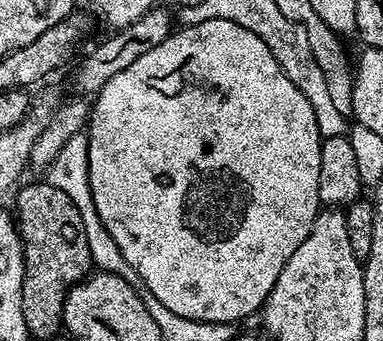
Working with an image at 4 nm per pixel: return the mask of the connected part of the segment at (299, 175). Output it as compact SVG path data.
M215 18L214 20L202 20L193 26L180 26L173 29L172 35L166 40L162 40L162 44L158 44L158 48L150 48L150 52L146 52L146 56L138 56L138 60L134 60L134 64L130 64L130 68L122 68L122 72L118 72L118 76L110 76L110 80L106 80L104 87L94 95L94 101L91 103L86 125L88 179L92 189L94 208L98 212L100 223L104 225L104 229L110 232L110 236L118 244L126 264L130 264L130 268L134 268L136 277L141 283L144 281L143 289L145 291L148 289L147 293L166 308L170 308L170 312L195 322L235 322L240 324L243 323L243 318L250 317L255 310L257 313L263 307L264 301L268 299L268 294L274 288L282 268L286 268L290 256L294 256L294 252L298 252L298 248L302 245L302 240L306 240L306 236L310 236L310 228L314 228L316 215L322 209L322 203L318 196L318 164L322 160L320 151L322 139L318 132L318 120L314 120L314 110L310 102L306 100L306 96L302 96L302 92L298 88L294 88L294 80L290 80L290 76L286 76L286 72L282 72L282 68L278 64L278 60L274 60L270 48L266 48L266 44L262 44L262 40L258 40L258 36L254 36L254 32L250 32L246 28L242 28L242 24L234 24L230 20Z

